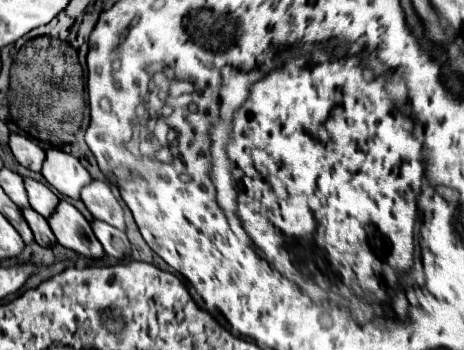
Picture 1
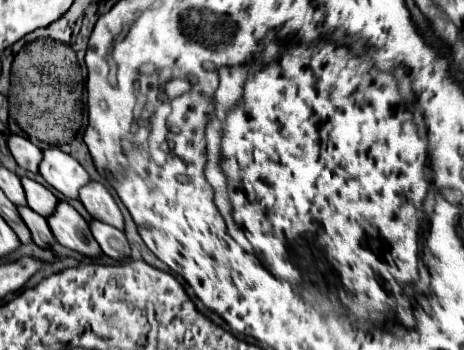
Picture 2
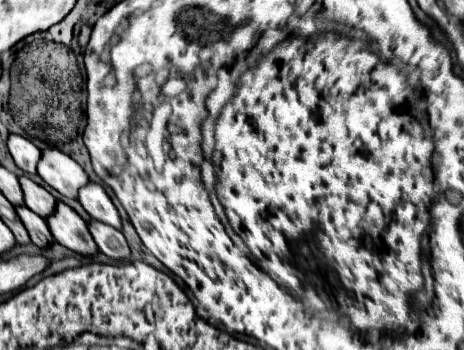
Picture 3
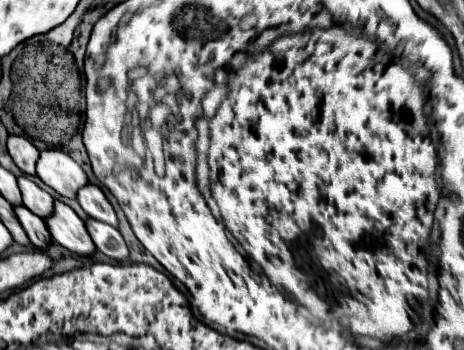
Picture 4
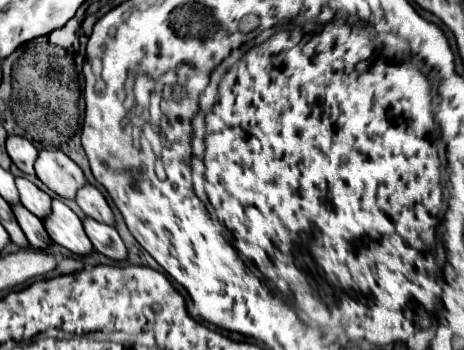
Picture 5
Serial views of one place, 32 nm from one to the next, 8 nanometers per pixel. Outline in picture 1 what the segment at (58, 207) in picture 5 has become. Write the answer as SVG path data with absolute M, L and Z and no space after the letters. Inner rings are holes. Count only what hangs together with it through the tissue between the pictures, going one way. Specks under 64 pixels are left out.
M62 200L56 212L48 218L48 224L56 236L56 240L86 258L102 258L104 250L96 240L90 222L66 200Z

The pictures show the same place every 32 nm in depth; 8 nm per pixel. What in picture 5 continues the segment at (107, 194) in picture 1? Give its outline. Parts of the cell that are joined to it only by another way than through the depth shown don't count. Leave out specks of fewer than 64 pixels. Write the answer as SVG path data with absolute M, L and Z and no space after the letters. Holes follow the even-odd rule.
M92 184L82 186L76 194L76 204L82 208L82 212L88 218L94 218L96 222L102 222L108 226L114 224L114 214L110 210L106 198L102 196L102 192L96 186L92 186Z

